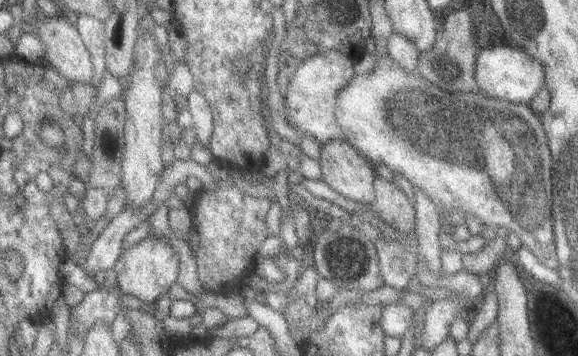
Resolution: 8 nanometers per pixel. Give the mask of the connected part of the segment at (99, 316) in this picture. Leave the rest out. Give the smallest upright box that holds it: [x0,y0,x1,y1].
[69,284,122,340]

